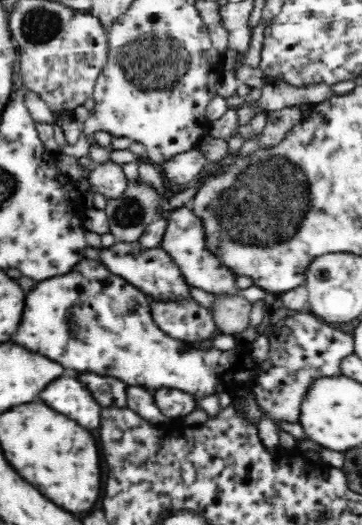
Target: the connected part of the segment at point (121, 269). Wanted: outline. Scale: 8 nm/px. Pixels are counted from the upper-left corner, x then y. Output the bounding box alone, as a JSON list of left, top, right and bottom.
[98,241,190,300]

